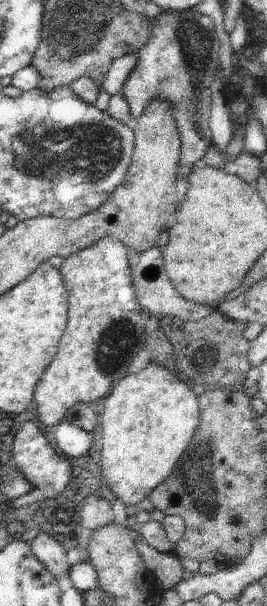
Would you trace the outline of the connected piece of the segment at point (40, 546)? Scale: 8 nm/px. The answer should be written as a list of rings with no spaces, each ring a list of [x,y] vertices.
[[[39,533],[29,544],[32,553],[56,579],[69,576],[72,565],[66,560],[66,549],[49,533]]]

